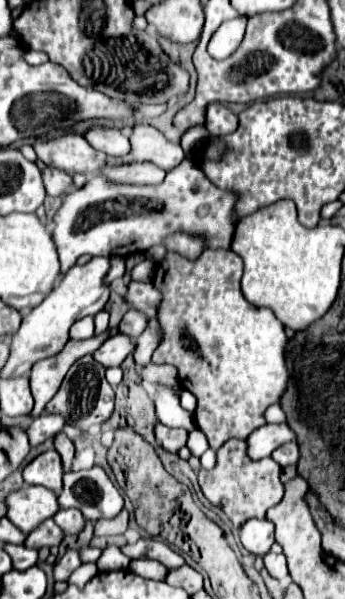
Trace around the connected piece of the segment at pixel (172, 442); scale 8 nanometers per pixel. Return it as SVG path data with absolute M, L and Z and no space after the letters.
M158 423L156 425L156 439L166 451L176 453L180 447L186 445L188 431L186 429L170 429L170 427L164 427L162 423Z

